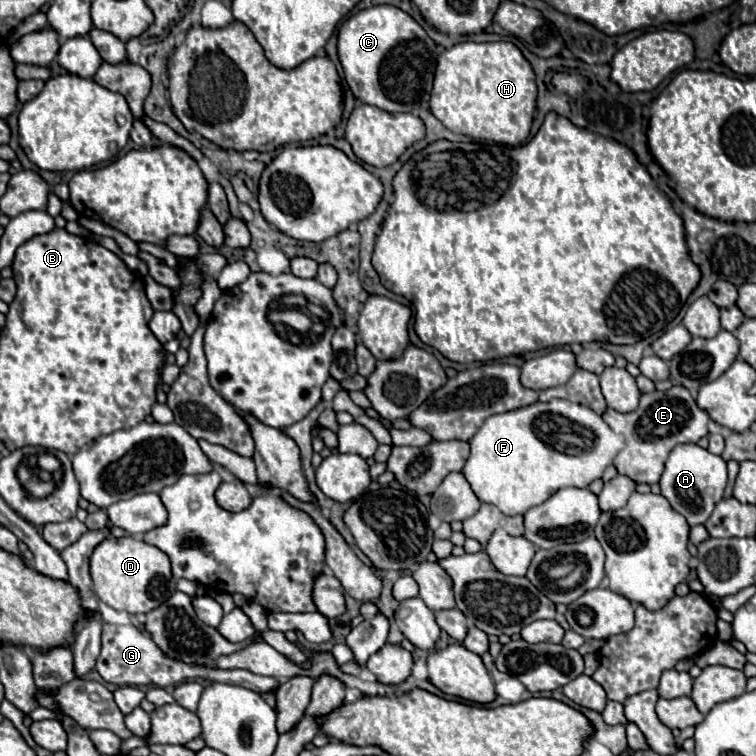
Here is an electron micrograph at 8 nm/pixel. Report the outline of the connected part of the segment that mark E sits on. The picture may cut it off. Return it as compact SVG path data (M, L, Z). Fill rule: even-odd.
M673 386L667 392L641 394L639 408L631 414L619 414L613 408L607 408L603 412L603 420L615 434L625 438L623 452L619 452L613 460L619 474L625 474L635 482L647 484L659 482L665 460L677 444L695 444L699 438L707 436L709 424L709 416L705 416L705 412L697 408L695 398L691 398L691 394L681 386Z

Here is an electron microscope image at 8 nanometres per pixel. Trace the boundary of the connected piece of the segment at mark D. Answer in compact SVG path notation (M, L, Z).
M107 538L91 554L91 578L97 596L115 610L125 610L129 614L149 612L161 606L177 588L171 574L171 564L165 552L151 546L139 538Z

